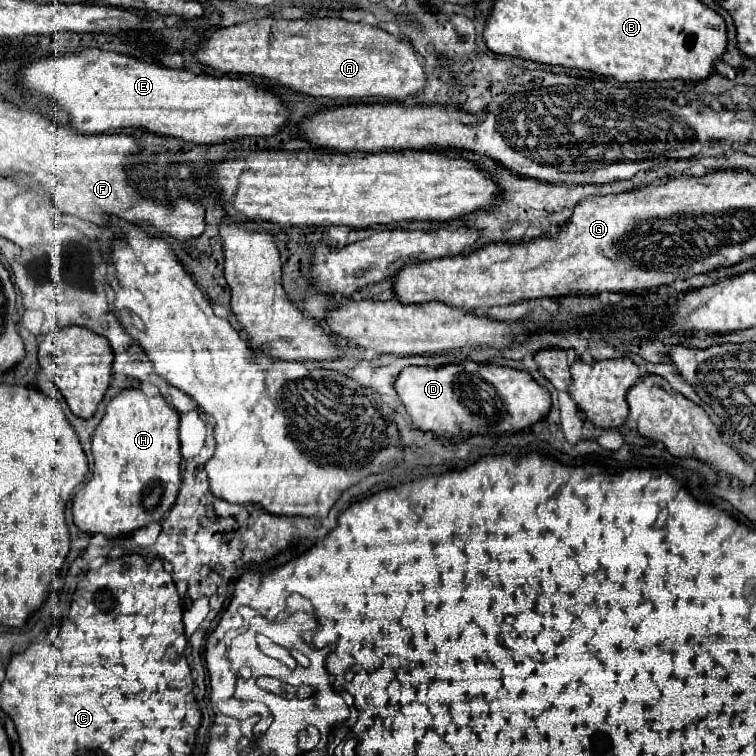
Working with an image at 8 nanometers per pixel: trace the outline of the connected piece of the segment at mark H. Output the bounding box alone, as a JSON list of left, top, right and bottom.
[73,390,181,538]

